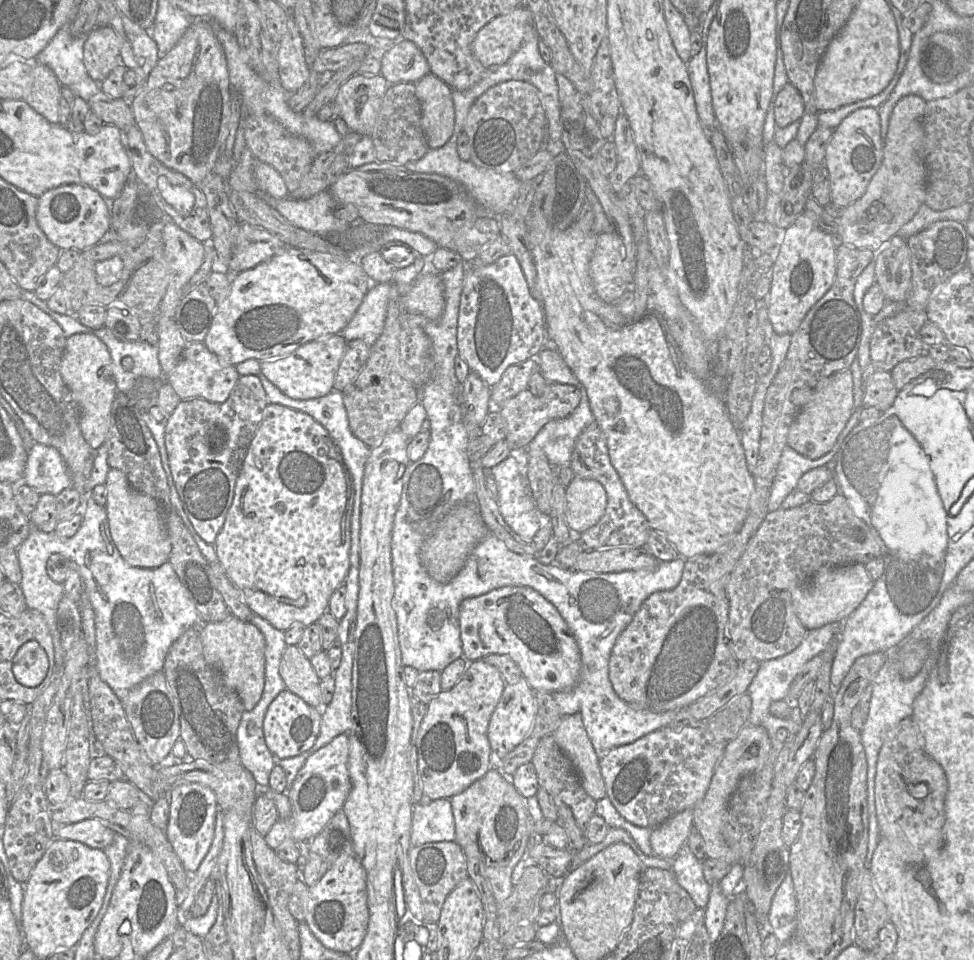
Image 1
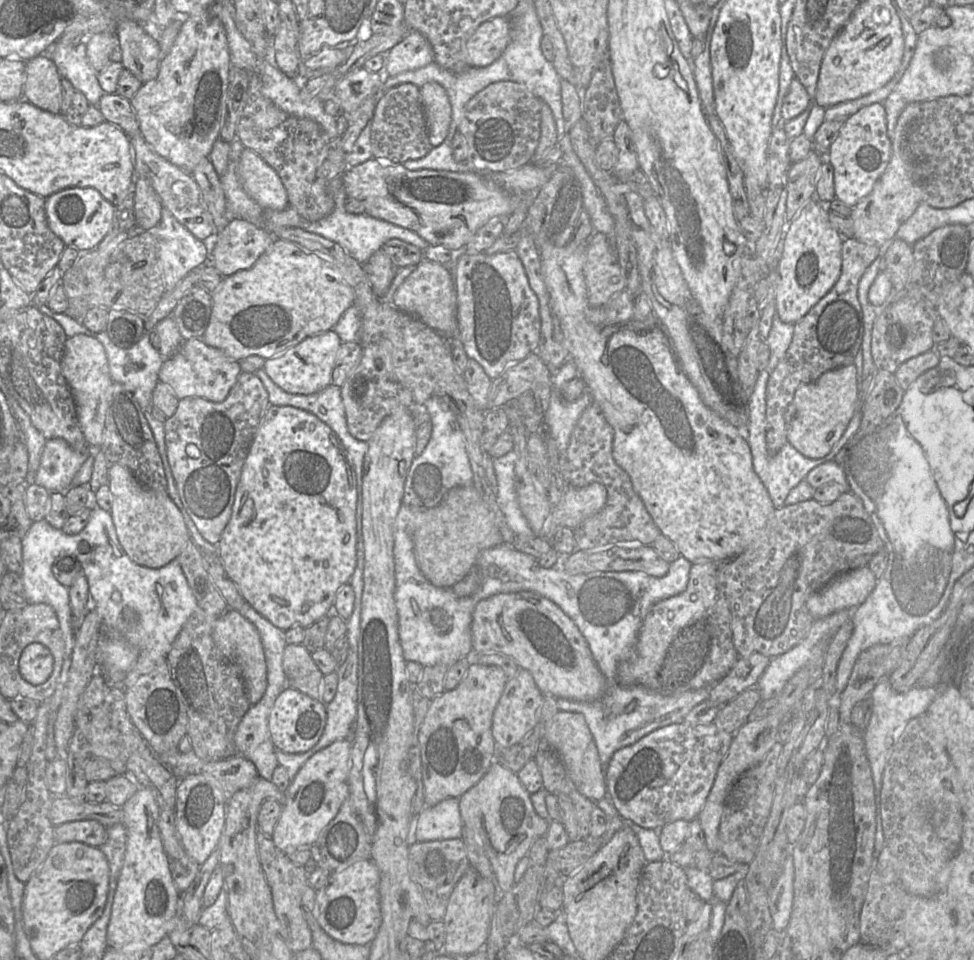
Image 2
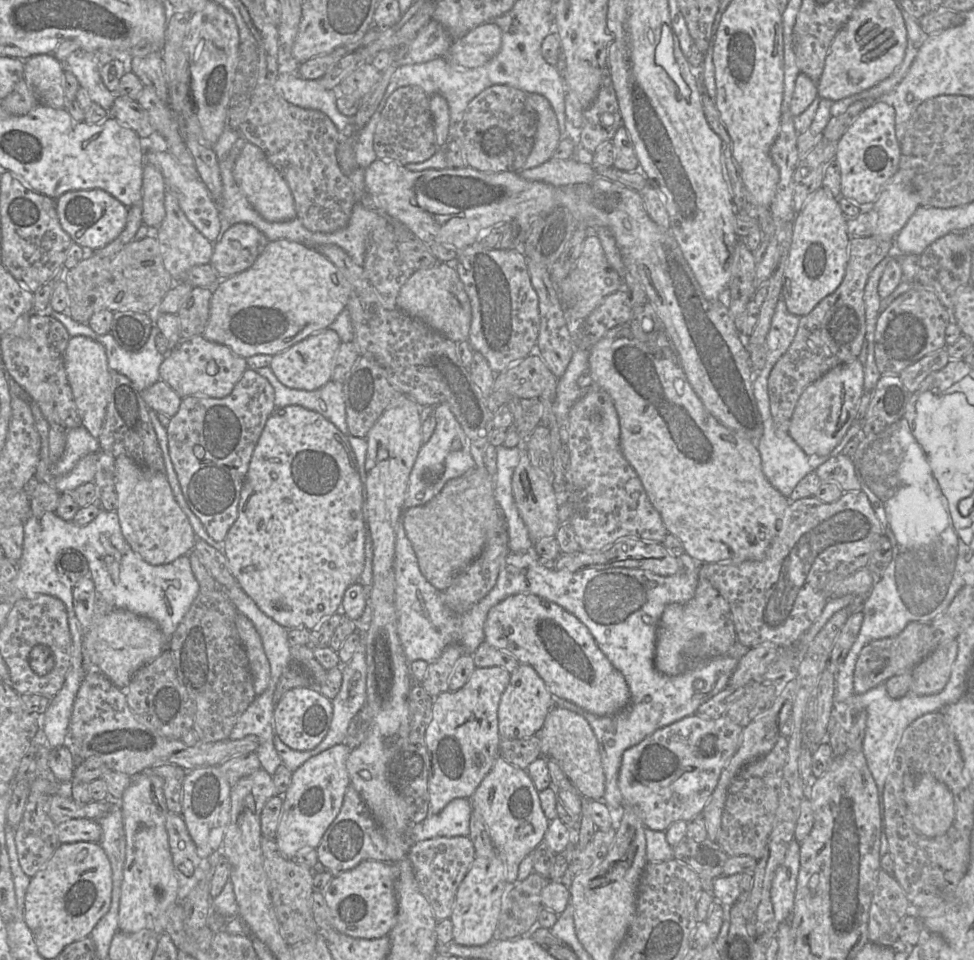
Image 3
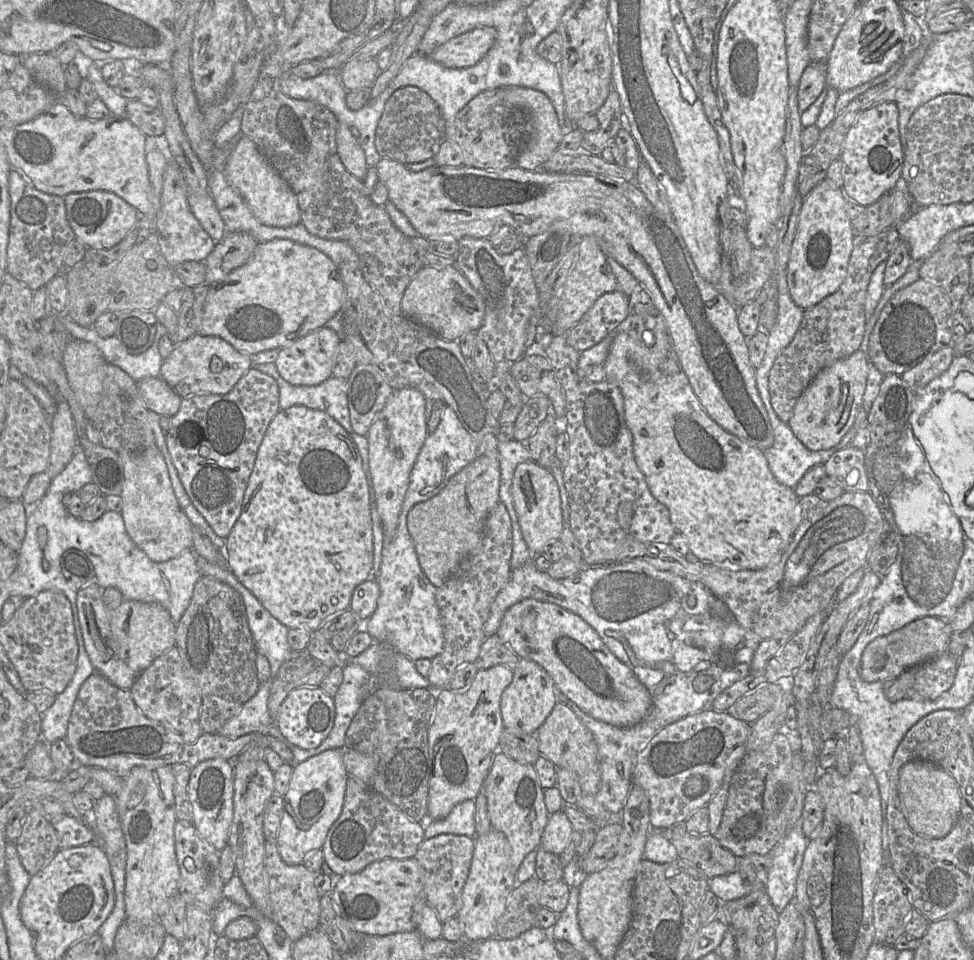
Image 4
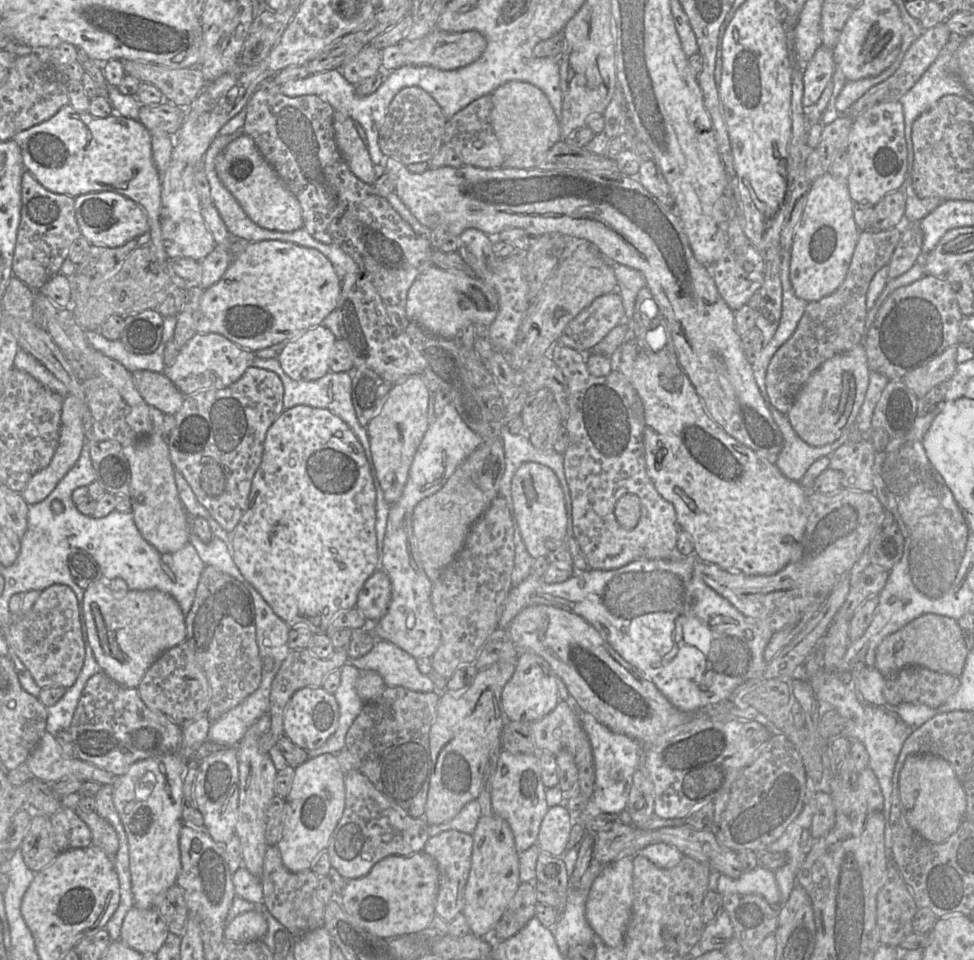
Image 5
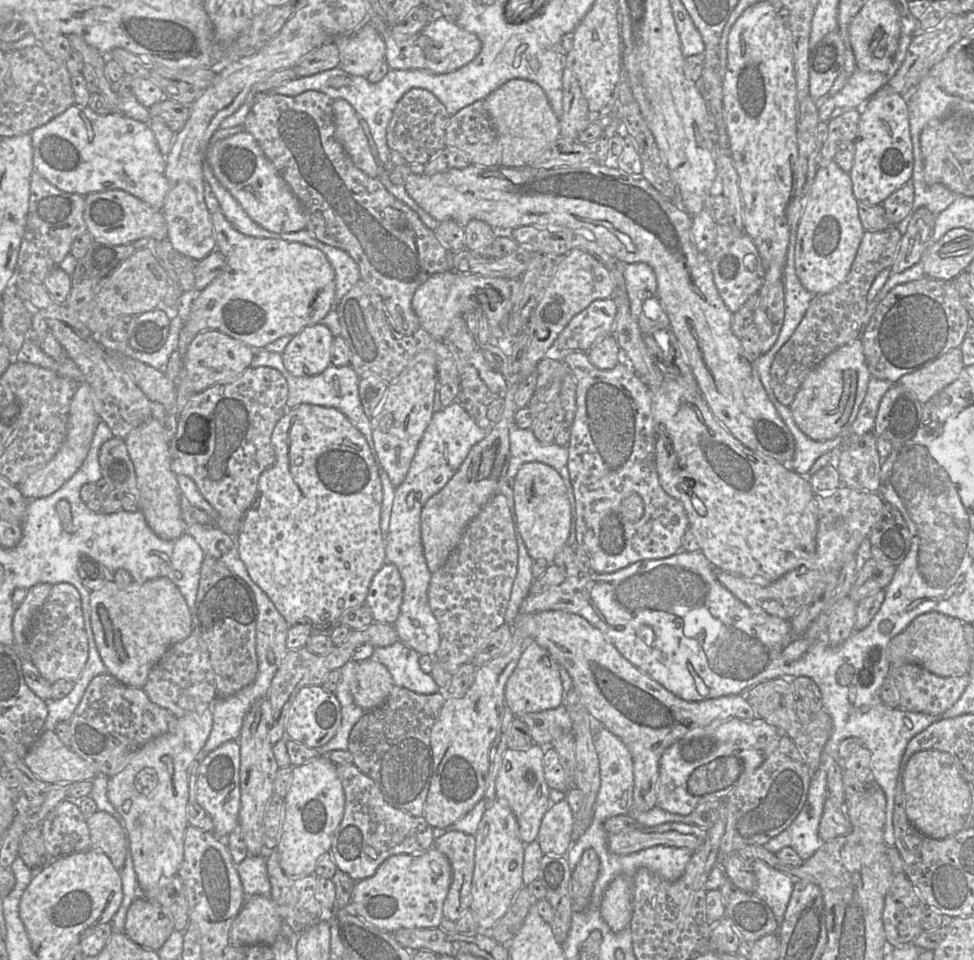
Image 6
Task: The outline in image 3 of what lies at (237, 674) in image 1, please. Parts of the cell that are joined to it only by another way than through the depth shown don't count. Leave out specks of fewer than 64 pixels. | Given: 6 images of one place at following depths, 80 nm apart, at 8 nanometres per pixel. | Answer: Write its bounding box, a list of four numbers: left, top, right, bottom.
[235,613,270,695]

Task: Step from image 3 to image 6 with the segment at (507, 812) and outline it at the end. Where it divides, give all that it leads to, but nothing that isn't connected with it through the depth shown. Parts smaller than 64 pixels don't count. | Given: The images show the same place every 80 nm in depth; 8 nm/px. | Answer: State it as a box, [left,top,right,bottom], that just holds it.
[495,743,550,845]

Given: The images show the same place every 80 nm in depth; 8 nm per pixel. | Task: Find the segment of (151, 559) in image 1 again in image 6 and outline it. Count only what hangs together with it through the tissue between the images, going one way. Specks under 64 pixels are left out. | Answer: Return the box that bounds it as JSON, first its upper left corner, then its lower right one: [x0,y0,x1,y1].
[124,417,186,541]

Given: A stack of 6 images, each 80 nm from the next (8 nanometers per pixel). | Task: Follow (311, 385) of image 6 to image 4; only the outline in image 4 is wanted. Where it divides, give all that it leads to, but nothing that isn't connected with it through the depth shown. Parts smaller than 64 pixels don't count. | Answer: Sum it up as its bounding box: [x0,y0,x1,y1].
[252,363,375,508]

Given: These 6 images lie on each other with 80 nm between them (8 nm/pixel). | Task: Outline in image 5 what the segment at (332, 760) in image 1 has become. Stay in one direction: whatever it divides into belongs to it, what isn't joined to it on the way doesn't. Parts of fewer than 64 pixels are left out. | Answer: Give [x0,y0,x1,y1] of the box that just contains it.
[277,753,345,872]

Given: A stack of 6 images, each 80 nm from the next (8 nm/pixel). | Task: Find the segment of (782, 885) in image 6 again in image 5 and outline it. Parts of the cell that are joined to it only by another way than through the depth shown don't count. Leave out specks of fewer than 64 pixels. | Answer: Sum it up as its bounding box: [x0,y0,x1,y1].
[716,865,782,908]

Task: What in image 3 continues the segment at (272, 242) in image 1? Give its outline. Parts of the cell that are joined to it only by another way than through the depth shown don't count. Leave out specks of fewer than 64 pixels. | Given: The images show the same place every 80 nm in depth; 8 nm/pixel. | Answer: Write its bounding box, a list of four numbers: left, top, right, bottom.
[210,225,268,281]

